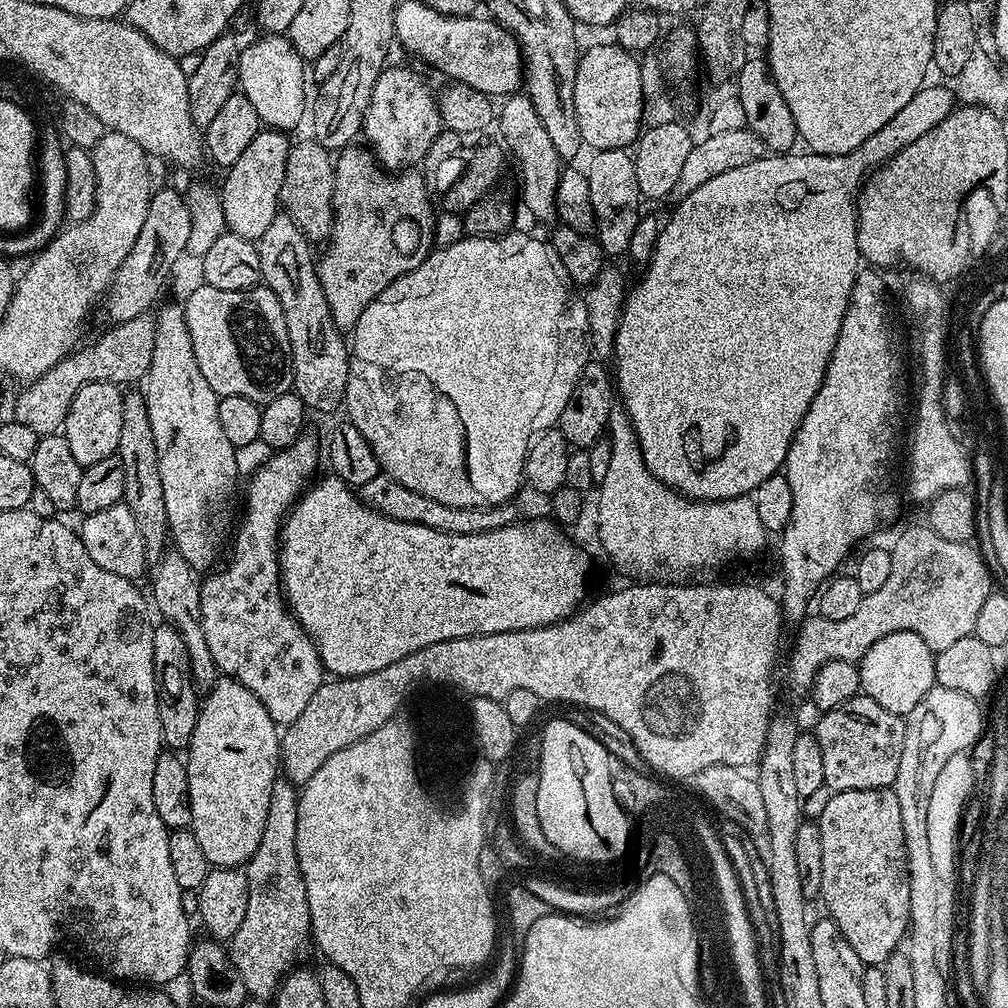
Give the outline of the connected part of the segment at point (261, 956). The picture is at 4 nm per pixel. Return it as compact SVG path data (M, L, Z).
M278 778L270 794L270 810L266 814L266 826L262 826L262 842L255 854L248 859L248 905L246 918L242 918L242 926L233 934L227 945L238 974L242 974L242 982L246 986L249 997L257 1000L271 1001L276 995L280 981L285 975L301 963L300 955L304 947L310 944L312 919L310 906L306 898L306 882L302 878L302 870L298 866L296 839L298 838L298 799L297 785L287 778Z

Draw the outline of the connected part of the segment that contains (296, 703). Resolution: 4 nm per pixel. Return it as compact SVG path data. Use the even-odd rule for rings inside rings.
M305 434L289 448L273 451L269 455L272 457L253 474L252 481L248 484L248 509L244 512L244 521L240 524L232 557L221 572L213 571L200 581L202 634L206 634L206 646L210 646L210 658L214 658L217 673L223 674L227 679L242 682L242 686L246 686L246 690L250 690L250 694L254 694L254 698L258 698L258 702L266 706L270 718L274 718L277 726L293 724L298 719L298 714L306 710L310 698L314 698L314 690L318 690L318 686L322 686L326 679L316 643L306 634L306 630L297 622L288 606L280 570L282 521L292 505L313 483L317 475L316 467L322 464L321 449L320 452L316 449L310 436Z

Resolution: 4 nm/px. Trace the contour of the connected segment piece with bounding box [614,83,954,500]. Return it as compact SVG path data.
M931 84L920 88L918 94L914 94L914 98L910 98L910 102L906 102L906 106L902 106L902 110L898 110L886 126L882 126L882 130L870 134L870 138L866 138L858 150L850 150L850 154L823 156L811 150L805 151L805 156L766 154L761 160L746 162L746 166L726 170L726 174L717 174L710 178L710 182L702 182L702 186L688 196L679 197L680 205L669 214L665 224L663 221L652 260L643 269L644 277L633 288L631 285L624 297L624 315L617 323L614 345L614 388L619 403L634 426L646 466L663 484L670 485L691 500L729 500L749 495L762 486L766 478L777 475L783 469L798 426L802 418L806 418L806 410L810 410L810 402L814 402L814 394L818 394L824 381L826 366L838 342L838 330L842 330L842 318L848 309L855 278L862 269L856 237L858 193L869 173L910 146L910 142L918 142L926 130L934 130L942 118L952 113L954 97L951 89L944 84Z

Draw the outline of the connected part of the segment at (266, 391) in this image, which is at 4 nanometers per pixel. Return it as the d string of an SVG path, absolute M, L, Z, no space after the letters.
M201 283L200 288L196 288L188 296L188 301L183 301L184 317L186 326L190 330L190 342L194 346L194 358L198 358L198 370L202 370L202 378L210 382L210 386L216 391L216 395L222 396L241 396L250 398L261 406L269 404L274 398L282 394L293 391L292 386L292 351L290 350L290 338L286 334L286 318L282 314L282 302L278 302L276 295L267 286L257 286L249 288L247 292L235 292L234 290L218 290L214 286Z

